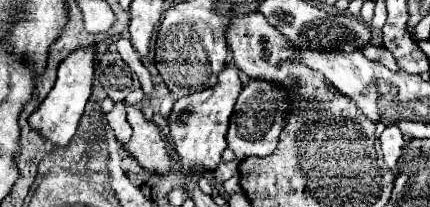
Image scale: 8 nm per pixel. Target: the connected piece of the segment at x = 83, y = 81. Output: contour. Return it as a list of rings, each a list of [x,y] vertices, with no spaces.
[[[96,43],[80,47],[80,49],[74,49],[74,53],[68,55],[60,63],[60,67],[58,67],[58,79],[56,79],[52,91],[40,103],[40,107],[36,109],[36,113],[30,117],[30,125],[36,127],[36,131],[44,133],[56,147],[66,147],[68,145],[68,141],[76,133],[80,117],[84,115],[84,107],[86,107],[90,91],[92,91],[94,55],[96,55]]]

